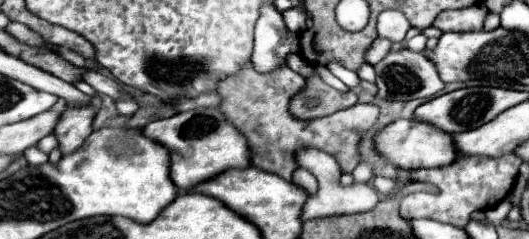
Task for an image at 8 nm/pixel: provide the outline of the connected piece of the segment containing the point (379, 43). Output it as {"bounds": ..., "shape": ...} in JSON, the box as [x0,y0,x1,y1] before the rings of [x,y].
{"bounds":[366,38,390,64],"shape":[[[376,38],[374,40],[374,44],[372,44],[372,48],[366,52],[366,60],[370,62],[370,64],[376,64],[376,62],[380,62],[386,54],[388,54],[388,50],[390,50],[390,40],[382,40],[382,38]]]}

